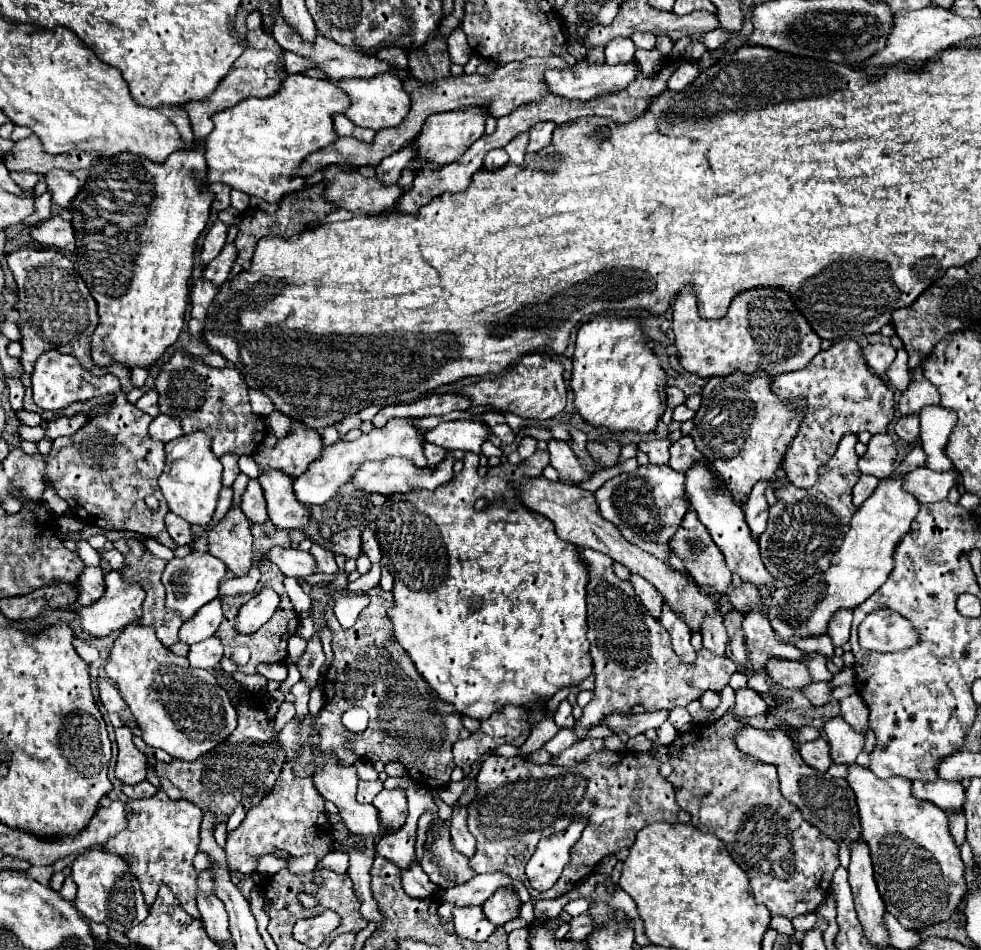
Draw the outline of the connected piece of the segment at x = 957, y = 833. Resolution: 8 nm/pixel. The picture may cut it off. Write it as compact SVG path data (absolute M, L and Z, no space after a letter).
M949 814L949 832L951 832L957 848L961 848L965 842L965 814L959 814L959 816Z

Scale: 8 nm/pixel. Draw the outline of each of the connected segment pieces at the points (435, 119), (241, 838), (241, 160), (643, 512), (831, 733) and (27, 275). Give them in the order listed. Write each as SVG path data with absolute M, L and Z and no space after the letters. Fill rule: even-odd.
M465 106L465 110L439 112L427 118L423 130L417 136L417 156L425 158L433 166L443 166L461 158L461 154L485 134L485 120L489 112L483 106Z
M287 762L281 776L277 778L273 790L261 800L259 806L251 808L247 818L239 824L239 828L235 828L227 836L225 852L227 852L229 868L239 870L241 874L257 874L257 858L263 856L263 854L269 854L273 850L285 850L285 852L289 852L293 856L303 856L303 854L311 852L321 860L325 854L329 854L333 850L333 836L331 836L331 832L325 834L329 830L329 820L327 820L327 812L325 812L323 802L325 800L321 798L321 794L317 794L317 788L313 786L313 778L311 776L307 776L307 778L295 776L293 762Z
M287 74L279 92L267 98L247 98L229 110L221 110L212 117L215 128L205 138L205 159L207 163L207 182L225 182L235 190L249 196L263 198L265 202L277 204L285 194L305 188L303 176L297 176L301 160L305 160L315 150L329 146L337 140L333 130L333 114L349 108L347 94L329 78L311 78L305 74Z
M647 464L639 466L631 474L621 474L611 478L595 492L595 498L603 518L613 522L631 544L667 562L669 538L677 532L687 512L683 486L685 486L685 474L675 472L667 464L663 466ZM627 478L639 478L639 480L627 480Z
M833 716L823 726L829 746L831 746L831 760L839 764L855 762L857 754L863 750L867 736L857 734L853 726L849 726L841 716Z
M21 248L17 252L7 254L7 264L11 272L15 274L17 288L19 288L19 302L17 310L21 314L17 326L21 328L21 346L23 346L23 356L21 364L25 368L21 382L25 386L25 400L23 400L23 410L39 412L43 420L53 420L61 416L61 412L45 412L37 408L37 404L31 398L31 372L37 362L37 358L47 352L47 350L59 350L65 354L73 354L79 358L79 362L95 372L95 374L105 374L105 370L97 370L93 366L91 358L91 334L99 322L97 316L97 302L93 300L89 288L85 286L83 278L77 274L75 266L71 260L67 260L61 252L55 250L37 250L37 248Z

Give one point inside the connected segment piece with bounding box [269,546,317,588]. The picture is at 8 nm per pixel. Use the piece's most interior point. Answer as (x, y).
(294, 562)

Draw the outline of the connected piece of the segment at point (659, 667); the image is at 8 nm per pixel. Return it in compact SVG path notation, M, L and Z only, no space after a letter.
M579 550L579 558L583 560L589 582L587 582L587 624L589 632L587 638L591 642L589 656L593 660L595 672L595 696L583 708L583 716L577 720L575 730L579 738L587 736L589 726L599 724L607 714L621 712L621 714L639 714L639 712L655 712L655 710L671 710L675 706L687 706L691 700L697 700L705 690L721 692L723 686L729 682L731 674L737 672L737 664L731 658L721 658L711 654L709 650L697 652L697 660L693 664L685 664L671 648L669 632L641 606L639 598L631 582L623 582L613 572L613 560L595 550Z

